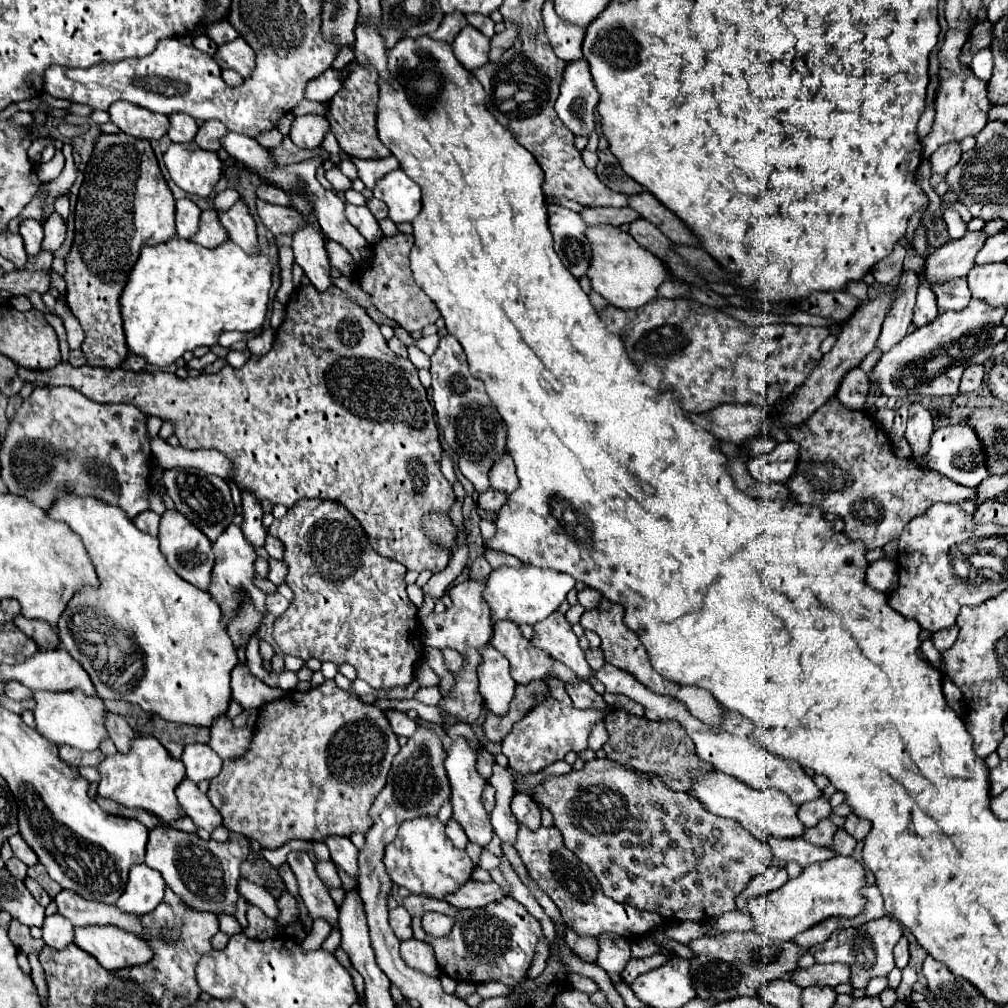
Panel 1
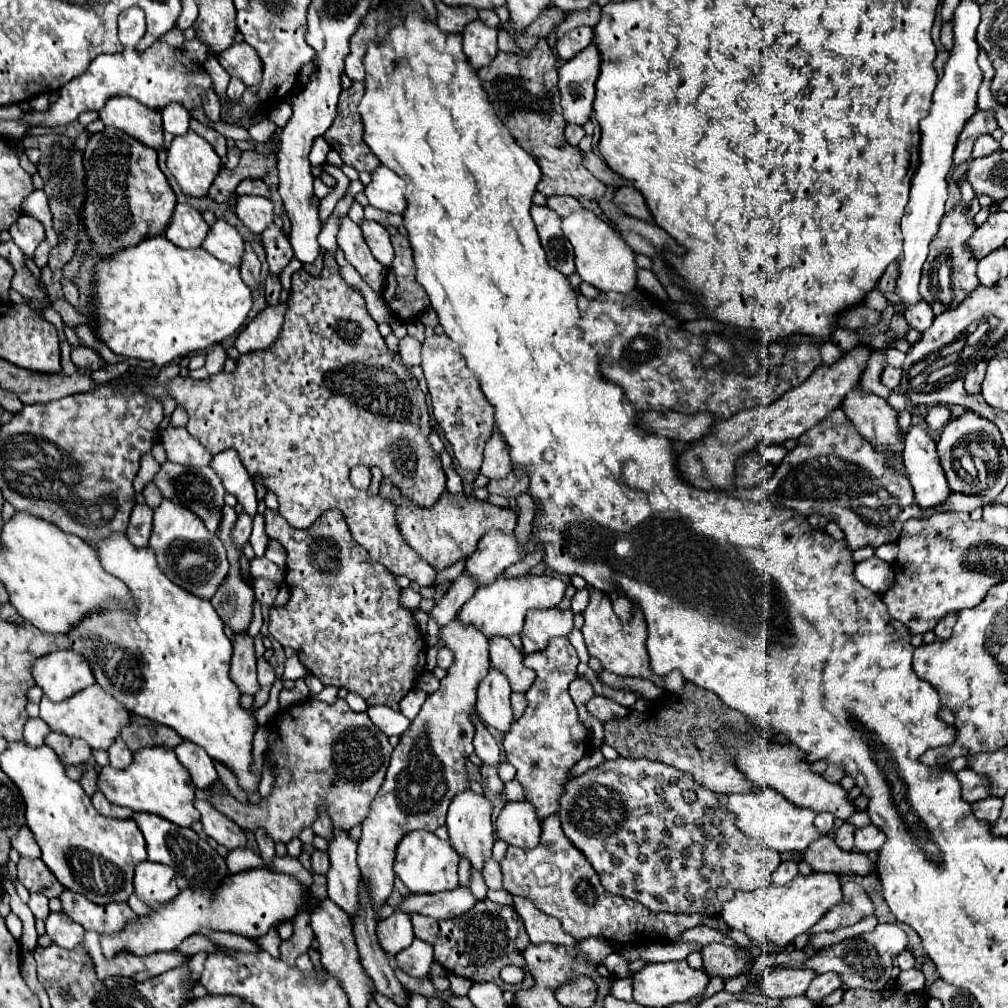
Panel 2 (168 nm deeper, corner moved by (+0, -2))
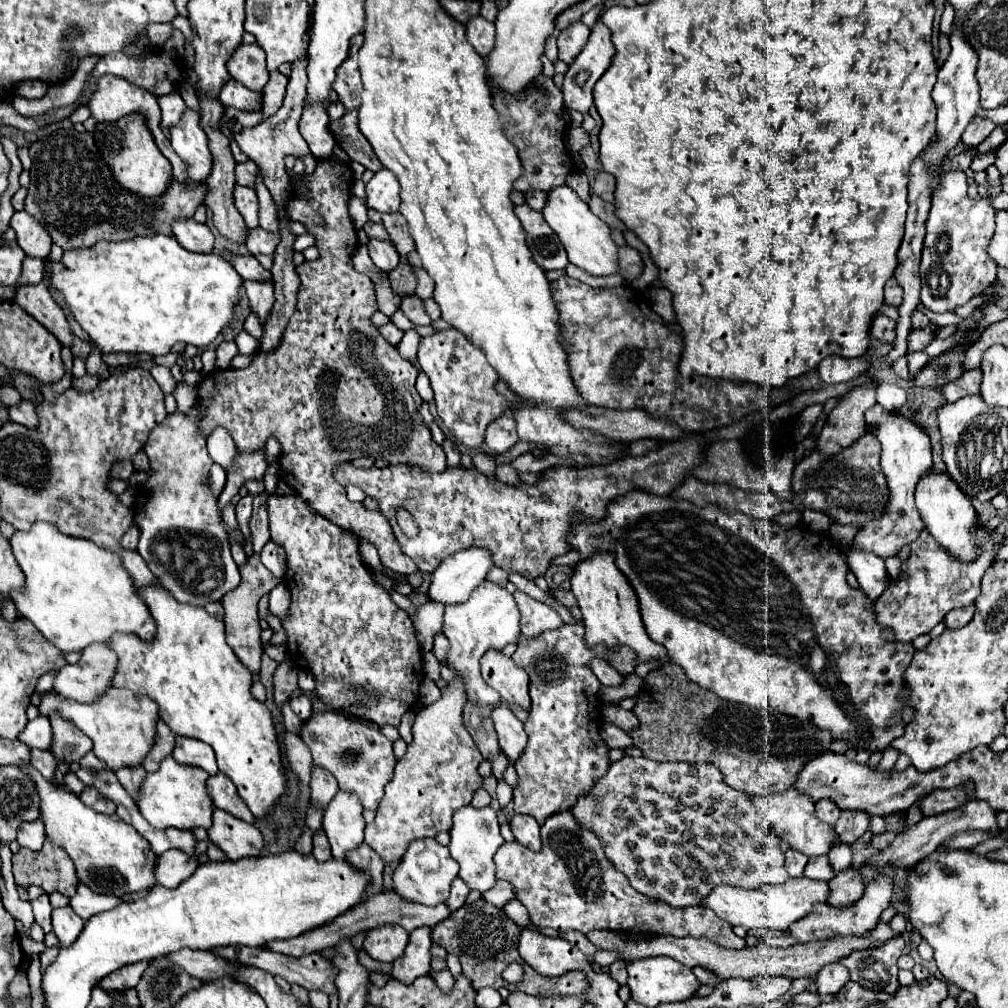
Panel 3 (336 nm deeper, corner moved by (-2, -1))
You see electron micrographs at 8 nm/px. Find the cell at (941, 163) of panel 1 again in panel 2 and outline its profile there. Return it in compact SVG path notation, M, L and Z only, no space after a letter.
M978 111L978 115L974 115L974 119L970 119L970 123L966 123L966 127L958 139L958 145L954 151L954 165L968 161L972 155L972 147L974 147L976 139L980 135L992 133L996 127L998 127L998 123L988 111Z

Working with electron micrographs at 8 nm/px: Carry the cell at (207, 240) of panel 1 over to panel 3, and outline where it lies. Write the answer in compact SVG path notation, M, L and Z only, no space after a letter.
M232 256L230 264L244 280L272 280L272 274L264 270L254 256Z

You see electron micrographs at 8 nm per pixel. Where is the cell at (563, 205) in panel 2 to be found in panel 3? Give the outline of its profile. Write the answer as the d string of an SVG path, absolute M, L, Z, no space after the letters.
M538 190L526 192L526 202L528 202L534 210L544 210L544 206L546 206L546 202L548 202L548 192L538 192Z

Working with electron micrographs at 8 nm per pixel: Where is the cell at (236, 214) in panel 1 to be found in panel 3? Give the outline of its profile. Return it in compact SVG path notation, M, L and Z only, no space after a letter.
M246 280L244 288L246 288L248 300L250 300L252 312L256 312L260 322L264 324L264 320L268 318L272 306L274 306L274 284L272 282L252 282L252 280Z

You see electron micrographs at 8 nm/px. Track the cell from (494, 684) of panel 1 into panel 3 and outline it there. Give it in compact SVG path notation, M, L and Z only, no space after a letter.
M498 702L498 706L492 712L492 720L494 720L494 728L498 734L502 752L508 754L512 758L512 762L516 762L528 740L524 728L522 728L522 722L514 716L514 712L510 710L510 706L506 702Z

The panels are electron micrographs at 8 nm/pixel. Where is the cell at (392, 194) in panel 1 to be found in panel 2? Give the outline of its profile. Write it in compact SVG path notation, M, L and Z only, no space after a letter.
M380 165L372 173L370 185L364 189L370 205L388 213L404 213L406 197L404 197L404 183L402 179L390 171L388 167Z

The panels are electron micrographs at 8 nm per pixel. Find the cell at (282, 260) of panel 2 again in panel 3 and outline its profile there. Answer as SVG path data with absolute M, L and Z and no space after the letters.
M258 176L256 180L256 194L258 194L258 202L260 202L260 228L270 230L270 232L278 232L278 218L276 218L276 204L272 202L272 196L268 192L268 188L264 186L262 178Z

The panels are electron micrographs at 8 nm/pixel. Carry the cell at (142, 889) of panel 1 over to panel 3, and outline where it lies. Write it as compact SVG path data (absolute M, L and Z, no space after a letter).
M168 850L166 854L158 856L154 866L154 880L158 886L164 888L176 888L180 882L184 882L188 876L194 874L196 862L188 858L182 850Z

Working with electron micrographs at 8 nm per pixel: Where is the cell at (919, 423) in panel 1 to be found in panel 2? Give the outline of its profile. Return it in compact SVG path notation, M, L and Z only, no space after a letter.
M920 425L908 429L904 467L920 509L934 509L946 503L952 489L948 487L944 469L938 461L936 443Z

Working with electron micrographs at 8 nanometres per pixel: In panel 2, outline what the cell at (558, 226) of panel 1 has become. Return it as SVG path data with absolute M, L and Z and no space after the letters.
M532 205L530 209L532 221L538 229L540 235L540 243L546 251L546 259L548 265L554 267L556 271L560 271L562 275L570 275L576 271L574 267L574 251L570 247L570 241L562 235L560 229L560 217L548 209L548 207L538 207Z

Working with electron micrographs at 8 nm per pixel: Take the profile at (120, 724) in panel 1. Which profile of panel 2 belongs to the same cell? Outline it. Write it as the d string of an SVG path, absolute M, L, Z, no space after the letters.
M116 739L116 743L108 749L110 755L110 765L114 769L126 769L132 763L132 751L126 747L126 743L122 739Z

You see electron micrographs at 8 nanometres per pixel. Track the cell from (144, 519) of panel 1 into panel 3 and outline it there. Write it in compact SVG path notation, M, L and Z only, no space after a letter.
M132 524L130 530L128 530L128 532L124 534L124 538L122 538L122 546L124 546L126 550L136 550L138 540L140 540L140 528L138 528L136 524Z

